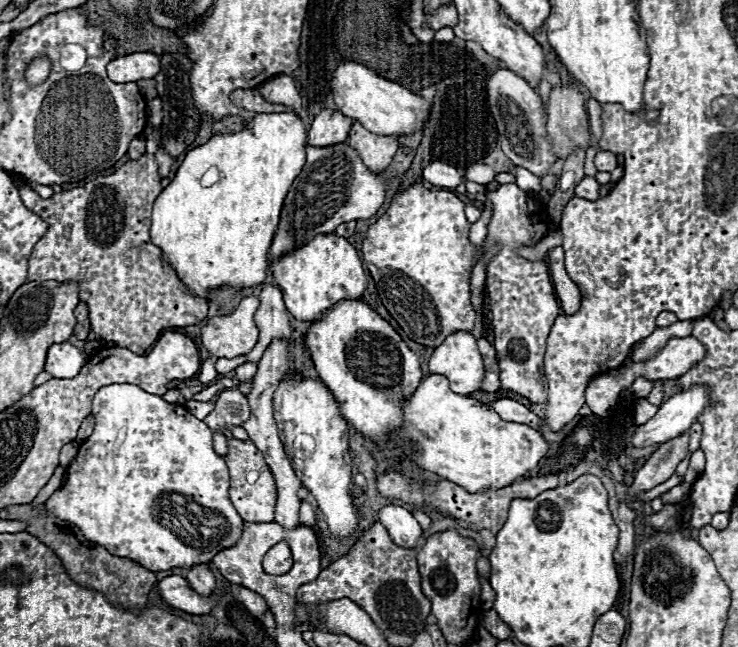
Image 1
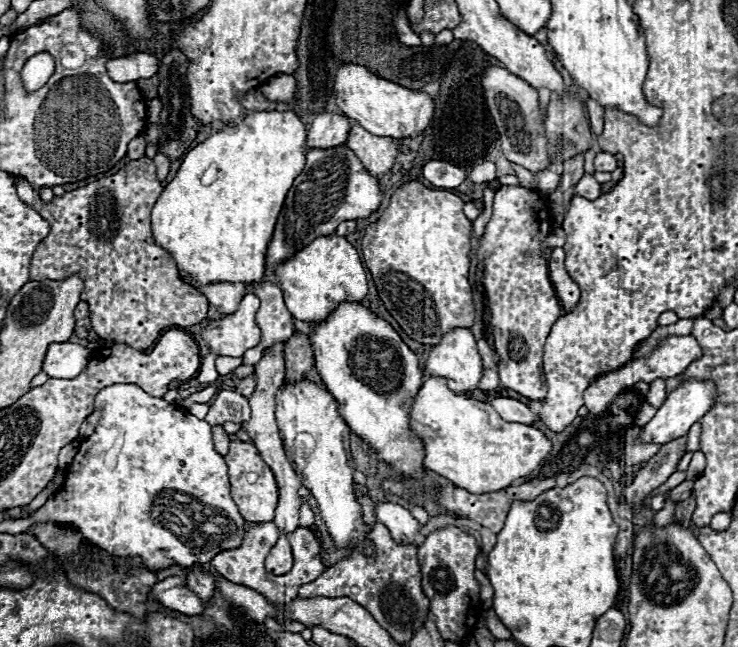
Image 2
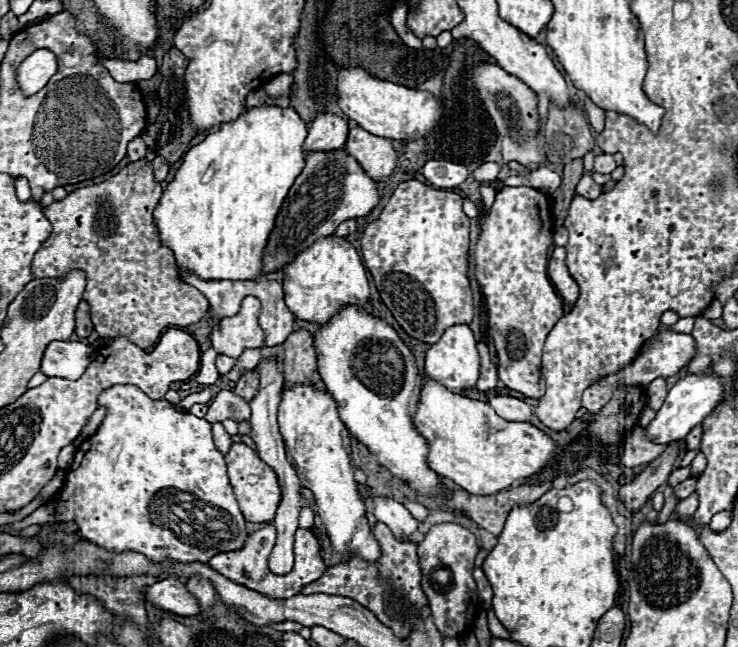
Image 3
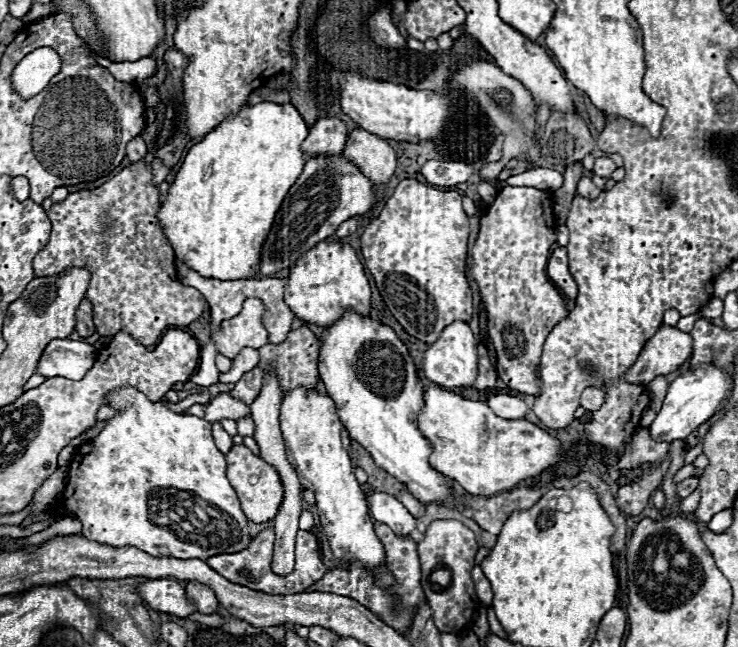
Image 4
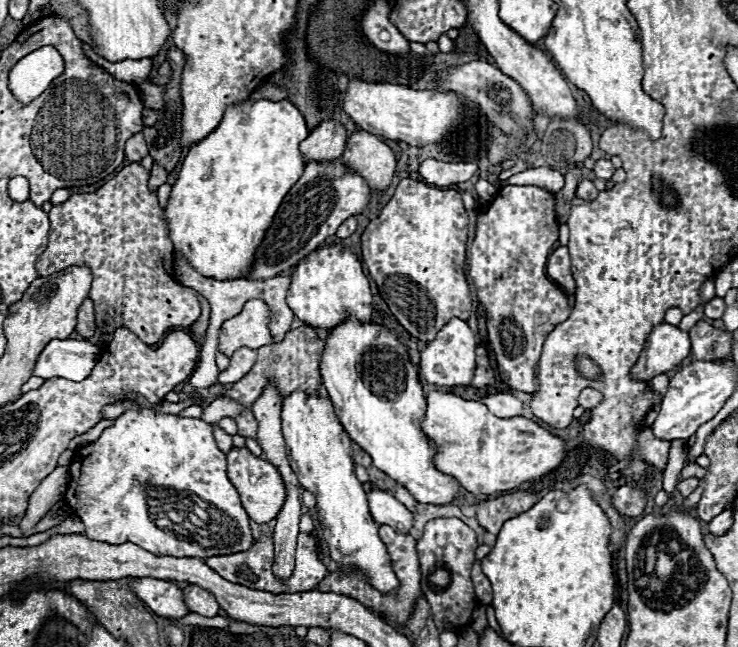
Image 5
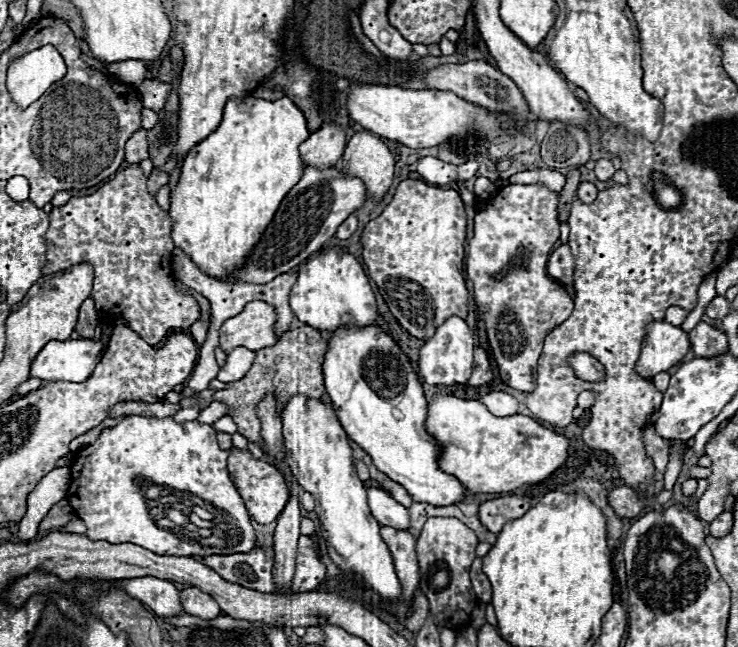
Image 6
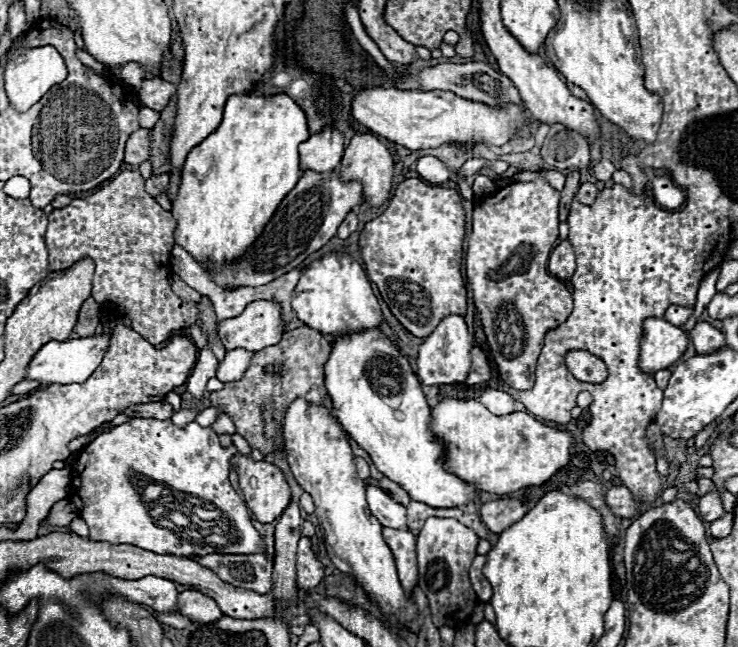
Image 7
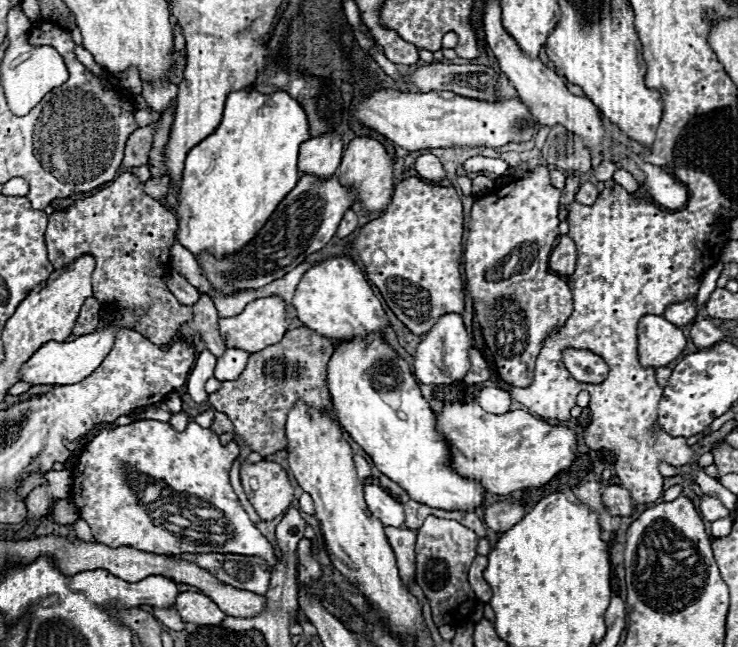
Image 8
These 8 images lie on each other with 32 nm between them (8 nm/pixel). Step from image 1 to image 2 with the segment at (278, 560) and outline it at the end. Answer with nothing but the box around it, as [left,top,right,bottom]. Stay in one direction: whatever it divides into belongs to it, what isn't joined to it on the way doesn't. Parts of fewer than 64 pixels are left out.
[264,536,292,574]

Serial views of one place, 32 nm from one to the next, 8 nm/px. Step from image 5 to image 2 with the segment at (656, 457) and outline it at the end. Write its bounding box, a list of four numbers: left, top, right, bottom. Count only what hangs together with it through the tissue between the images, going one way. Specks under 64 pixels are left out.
[624,426,660,466]

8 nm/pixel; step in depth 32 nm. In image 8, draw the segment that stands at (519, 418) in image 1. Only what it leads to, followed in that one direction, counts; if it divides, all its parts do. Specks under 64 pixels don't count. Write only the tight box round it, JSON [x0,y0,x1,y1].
[476,388,512,414]

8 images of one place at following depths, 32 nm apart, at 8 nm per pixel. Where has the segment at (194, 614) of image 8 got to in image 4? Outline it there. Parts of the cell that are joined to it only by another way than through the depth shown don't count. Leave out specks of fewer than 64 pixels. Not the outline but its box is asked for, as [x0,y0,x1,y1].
[186,582,218,614]

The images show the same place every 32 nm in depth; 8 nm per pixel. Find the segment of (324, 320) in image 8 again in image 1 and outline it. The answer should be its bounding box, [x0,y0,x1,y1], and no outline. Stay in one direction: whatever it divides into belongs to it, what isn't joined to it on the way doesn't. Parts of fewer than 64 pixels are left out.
[272,234,366,320]

